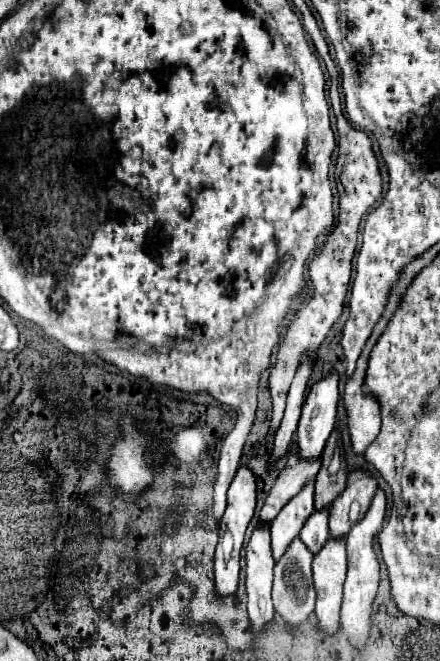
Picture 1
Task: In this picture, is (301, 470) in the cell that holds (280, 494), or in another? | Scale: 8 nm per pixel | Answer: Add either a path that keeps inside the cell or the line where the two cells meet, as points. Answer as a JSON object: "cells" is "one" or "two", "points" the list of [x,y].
{"cells":"one","points":[[293,484]]}

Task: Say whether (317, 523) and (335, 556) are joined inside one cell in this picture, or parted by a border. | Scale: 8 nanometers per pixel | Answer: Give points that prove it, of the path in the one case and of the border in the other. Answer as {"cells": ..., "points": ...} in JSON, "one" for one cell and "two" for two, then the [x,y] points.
{"cells":"two","points":[[314,555],[317,555],[321,551],[321,548],[323,548],[323,546],[327,544],[330,537]]}

